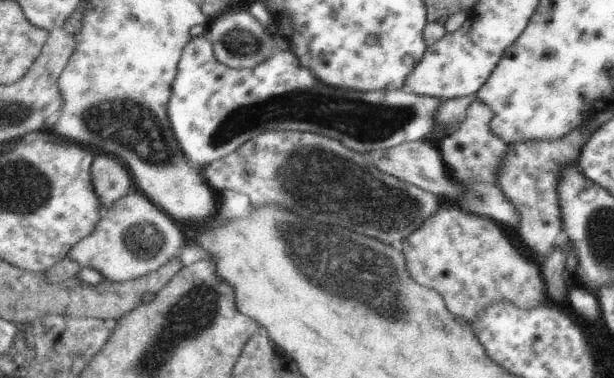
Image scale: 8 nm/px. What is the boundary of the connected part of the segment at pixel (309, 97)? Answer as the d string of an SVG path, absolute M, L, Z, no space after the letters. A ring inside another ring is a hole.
M194 37L184 49L168 104L176 141L191 164L211 167L264 130L314 131L338 137L350 149L365 154L406 142L433 141L434 114L441 99L405 89L340 93L320 85L308 69L300 67L298 57L284 49L278 49L276 65L266 61L255 65L256 69L236 69L221 62L212 45L208 37ZM268 73L278 73L278 79L268 79Z

